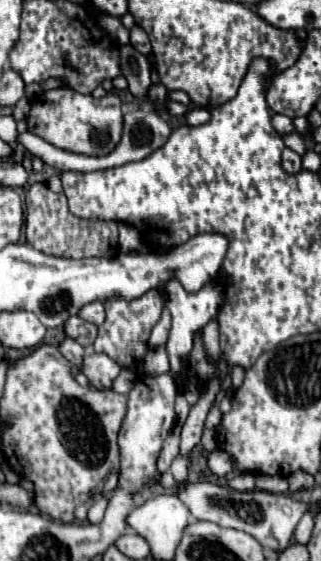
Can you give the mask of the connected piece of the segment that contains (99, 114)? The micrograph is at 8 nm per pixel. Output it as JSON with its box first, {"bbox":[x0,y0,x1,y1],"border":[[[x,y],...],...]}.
{"bbox":[27,88,123,156],"border":[[[55,88],[43,92],[39,98],[31,102],[27,130],[61,150],[87,156],[105,156],[121,140],[123,104],[119,96],[113,92],[95,100],[93,96],[83,96],[71,88]]]}

